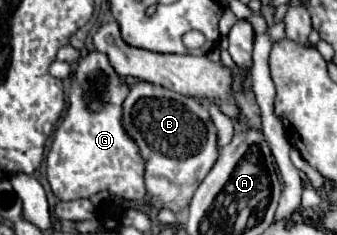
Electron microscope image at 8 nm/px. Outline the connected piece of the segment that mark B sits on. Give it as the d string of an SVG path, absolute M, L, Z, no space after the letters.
M136 83L124 101L124 127L146 159L148 203L154 209L168 207L182 213L218 159L216 127L208 109L192 97L172 93L160 85Z

